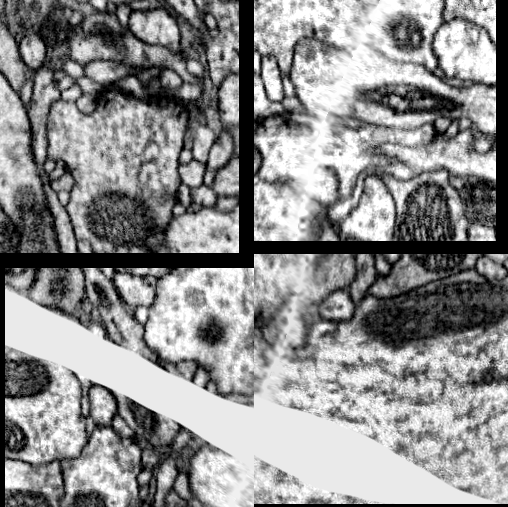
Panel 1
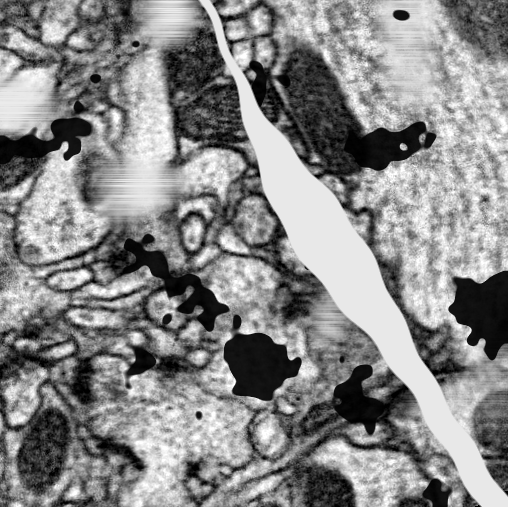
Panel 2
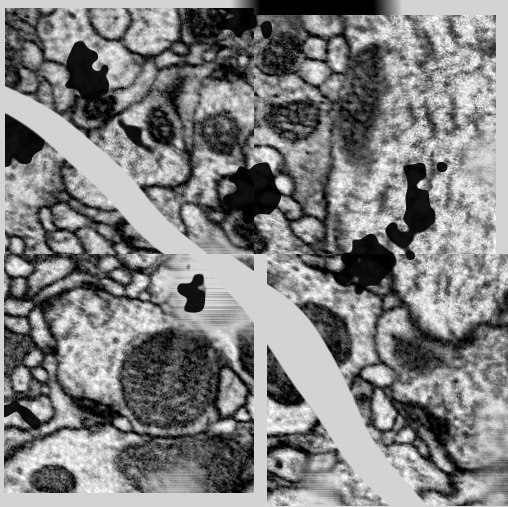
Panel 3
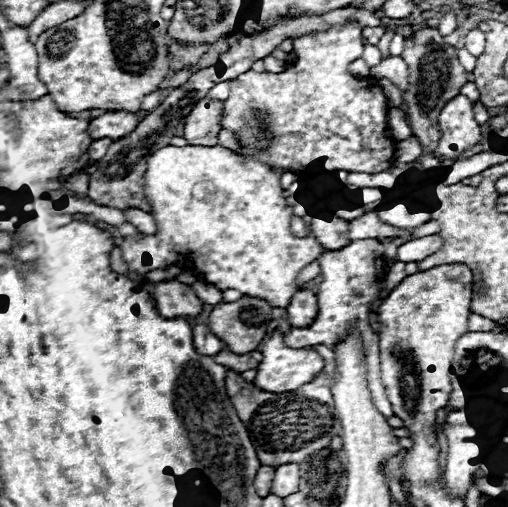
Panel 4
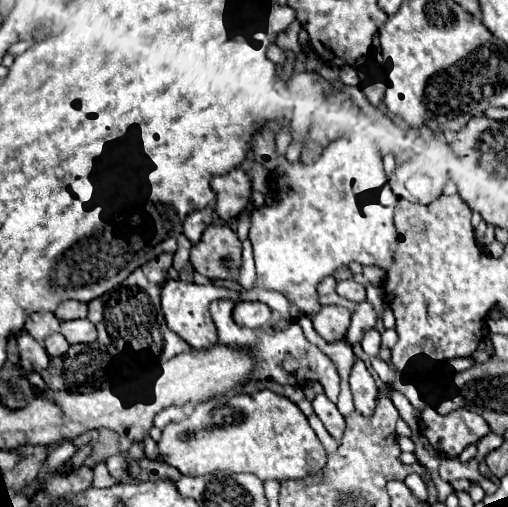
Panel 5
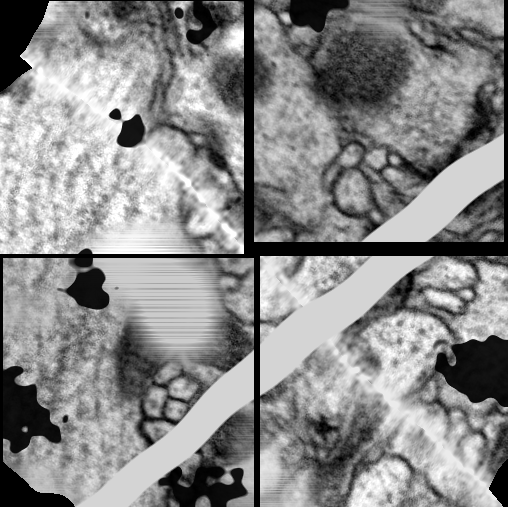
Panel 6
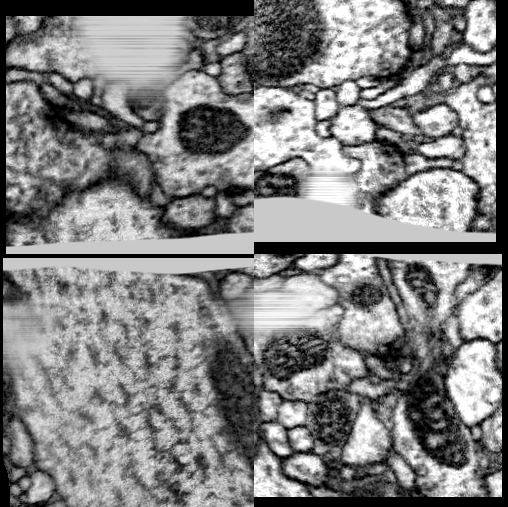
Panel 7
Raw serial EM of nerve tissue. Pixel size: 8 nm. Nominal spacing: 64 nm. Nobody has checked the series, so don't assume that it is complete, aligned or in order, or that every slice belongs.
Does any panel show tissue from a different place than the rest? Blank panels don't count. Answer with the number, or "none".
none

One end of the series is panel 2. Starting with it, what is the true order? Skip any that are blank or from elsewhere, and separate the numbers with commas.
2, 5, 4, 1, 6, 7, 3

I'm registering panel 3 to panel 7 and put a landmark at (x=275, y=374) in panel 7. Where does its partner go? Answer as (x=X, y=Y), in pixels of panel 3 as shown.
(x=313, y=111)

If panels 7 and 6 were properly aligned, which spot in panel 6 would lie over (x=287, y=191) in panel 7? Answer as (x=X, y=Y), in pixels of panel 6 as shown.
(x=258, y=216)

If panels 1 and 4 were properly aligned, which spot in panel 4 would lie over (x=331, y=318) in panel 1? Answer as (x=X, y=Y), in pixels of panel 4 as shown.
(x=195, y=338)

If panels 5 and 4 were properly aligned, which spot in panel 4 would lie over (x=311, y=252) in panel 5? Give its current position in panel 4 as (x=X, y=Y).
(x=255, y=234)

